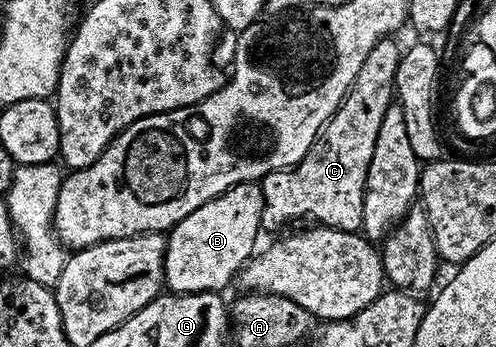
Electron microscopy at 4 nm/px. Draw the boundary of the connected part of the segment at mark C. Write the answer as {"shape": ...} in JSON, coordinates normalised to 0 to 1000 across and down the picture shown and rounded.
{"shape":[[[784,104],[762,115],[762,127],[754,127],[754,138],[746,138],[746,156],[738,161],[738,179],[730,184],[730,207],[722,207],[722,219],[714,231],[714,242],[702,251],[702,274],[690,288],[690,300],[661,343],[653,360],[643,392],[633,403],[633,415],[617,438],[617,450],[601,476],[591,478],[579,490],[548,490],[522,527],[524,550],[532,559],[532,608],[524,625],[526,666],[540,669],[540,663],[556,663],[563,651],[573,651],[579,640],[589,640],[595,628],[629,625],[631,643],[649,651],[667,651],[677,663],[724,666],[734,648],[734,542],[738,536],[738,507],[746,484],[746,450],[754,450],[754,403],[762,403],[762,366],[770,360],[770,334],[778,334],[778,311],[792,303],[794,262],[798,254],[798,210],[802,207],[802,184],[806,182],[806,161],[810,153],[810,133],[798,124],[796,107]]]}

